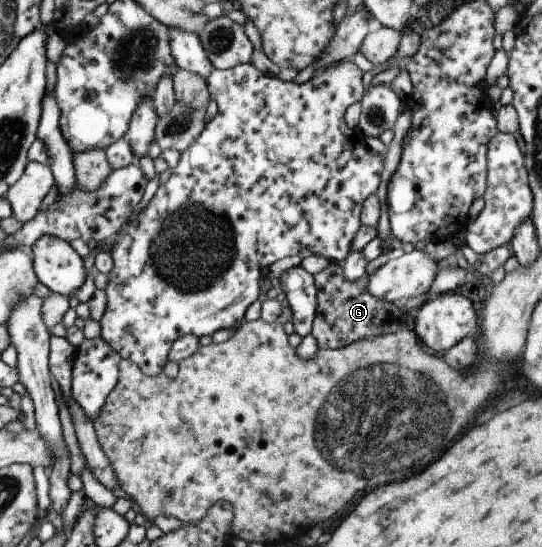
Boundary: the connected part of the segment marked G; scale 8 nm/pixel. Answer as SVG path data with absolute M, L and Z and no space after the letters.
M331 262L328 269L315 275L315 280L318 286L318 321L314 321L314 337L320 350L342 349L355 341L394 333L409 324L406 311L369 293L366 274L356 281L346 281L342 263Z

